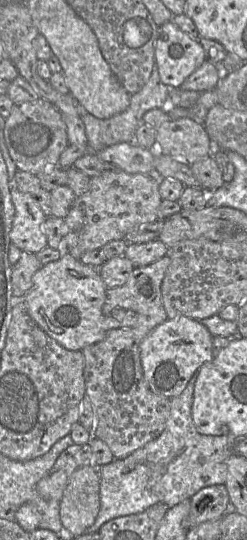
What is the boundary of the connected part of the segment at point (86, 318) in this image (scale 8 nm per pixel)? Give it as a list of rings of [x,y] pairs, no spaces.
[[[63,251],[58,260],[41,266],[33,276],[32,287],[21,300],[25,302],[31,318],[48,336],[68,350],[81,351],[86,346],[102,341],[111,328],[110,317],[105,316],[102,311],[106,290],[98,268],[85,265]]]

